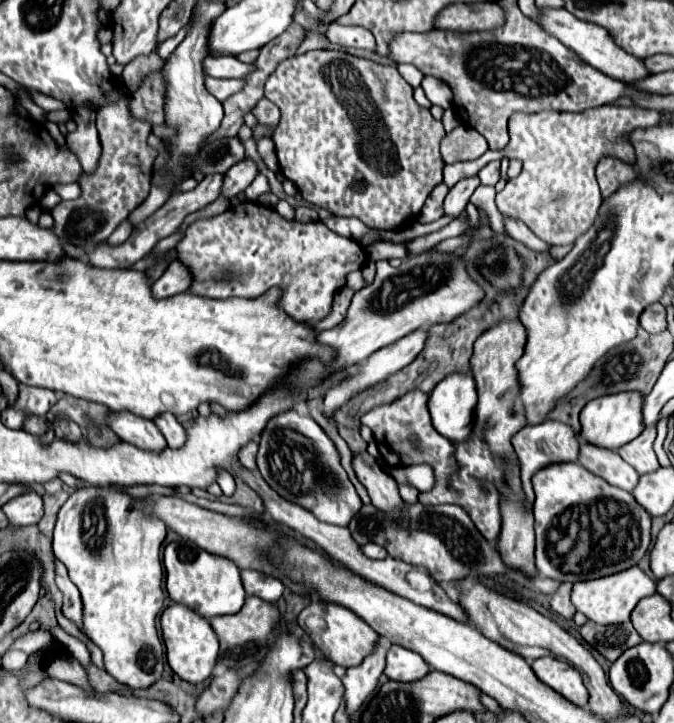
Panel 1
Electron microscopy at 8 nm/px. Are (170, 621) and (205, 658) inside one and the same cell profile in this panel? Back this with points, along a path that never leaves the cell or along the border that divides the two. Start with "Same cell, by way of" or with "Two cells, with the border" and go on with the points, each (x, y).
Same cell, by way of (184, 636)

